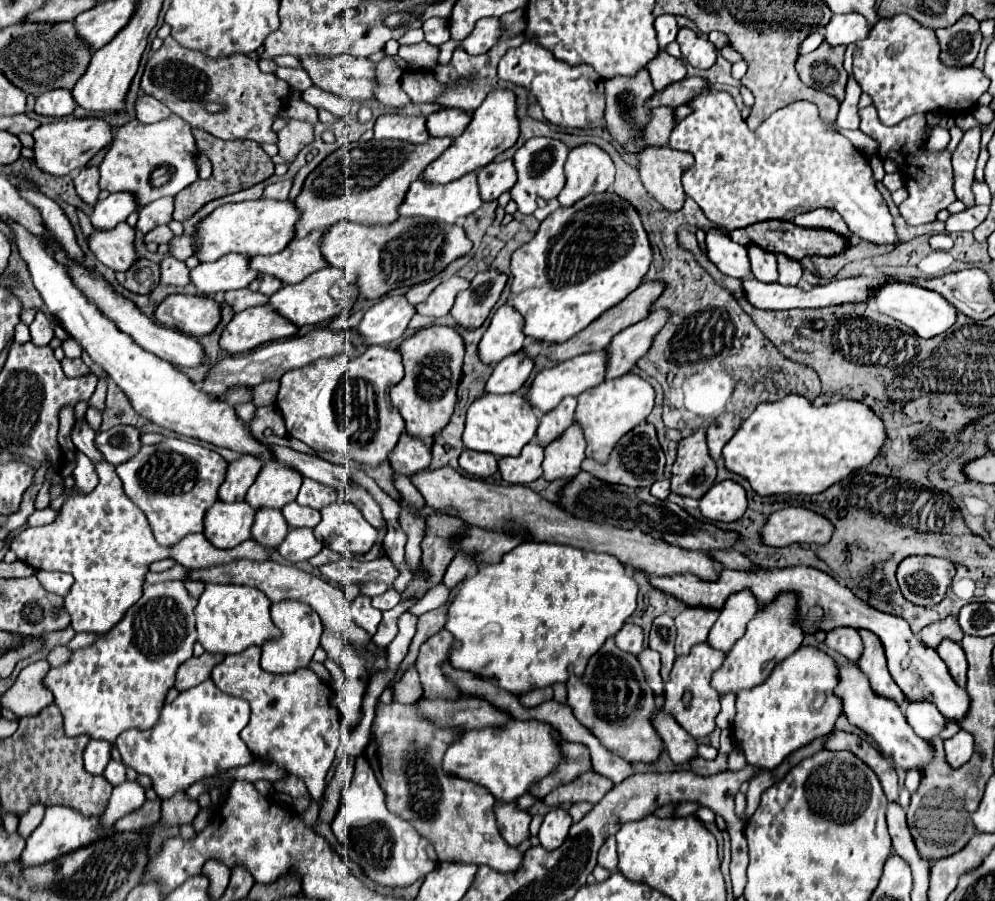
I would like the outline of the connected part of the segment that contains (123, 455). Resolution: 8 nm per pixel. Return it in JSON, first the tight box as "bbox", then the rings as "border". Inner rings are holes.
{"bbox":[96,426,140,466],"border":[[[114,426],[96,436],[96,448],[102,458],[114,466],[132,458],[140,446],[140,432],[132,426]]]}

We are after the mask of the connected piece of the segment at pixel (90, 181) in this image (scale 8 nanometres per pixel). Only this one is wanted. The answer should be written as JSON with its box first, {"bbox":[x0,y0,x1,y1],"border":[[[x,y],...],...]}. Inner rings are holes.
{"bbox":[74,168,100,206],"border":[[[82,168],[80,174],[74,178],[76,194],[82,198],[82,202],[94,206],[100,194],[98,188],[98,168]]]}

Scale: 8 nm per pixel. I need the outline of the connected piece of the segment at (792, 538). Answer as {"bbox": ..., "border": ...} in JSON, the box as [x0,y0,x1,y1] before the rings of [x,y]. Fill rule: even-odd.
{"bbox":[760,508,832,548],"border":[[[782,508],[768,516],[760,530],[760,540],[766,546],[782,548],[790,544],[824,544],[832,536],[832,524],[806,508]]]}

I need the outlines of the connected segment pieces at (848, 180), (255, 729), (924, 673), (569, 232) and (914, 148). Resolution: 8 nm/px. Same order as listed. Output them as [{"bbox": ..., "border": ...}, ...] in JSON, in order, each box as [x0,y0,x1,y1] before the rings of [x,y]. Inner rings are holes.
[{"bbox":[670,88,902,246],"border":[[[706,88],[696,100],[690,102],[690,106],[694,108],[694,112],[692,112],[688,118],[680,120],[678,126],[672,130],[672,134],[670,134],[670,148],[682,150],[682,152],[690,152],[690,154],[694,156],[694,166],[692,166],[690,170],[686,170],[684,180],[682,180],[682,182],[684,182],[684,192],[702,208],[704,216],[706,216],[710,222],[722,226],[724,230],[736,230],[736,228],[744,228],[744,226],[750,226],[750,224],[756,224],[756,222],[766,222],[766,220],[792,222],[792,218],[794,218],[796,214],[804,214],[804,212],[808,212],[808,210],[816,210],[816,208],[826,206],[826,208],[836,210],[836,212],[844,218],[844,222],[848,224],[848,228],[852,230],[852,234],[858,236],[858,238],[864,240],[864,242],[872,242],[872,244],[878,244],[878,246],[882,246],[882,244],[900,244],[900,242],[902,242],[902,240],[898,240],[898,236],[896,236],[896,228],[894,228],[892,214],[890,214],[884,198],[880,196],[880,192],[878,192],[878,188],[876,188],[876,182],[874,182],[874,178],[872,178],[872,170],[870,170],[870,166],[866,164],[864,154],[862,154],[860,150],[856,150],[848,138],[840,136],[838,132],[834,132],[830,126],[826,126],[826,124],[822,122],[816,104],[812,104],[812,102],[794,102],[794,104],[790,104],[790,106],[774,112],[770,118],[766,118],[754,132],[748,130],[746,122],[744,122],[742,116],[740,116],[740,110],[736,108],[736,104],[734,104],[734,100],[732,100],[732,96],[730,96],[728,92],[714,92],[712,88]]]},{"bbox":[210,646,340,802],"border":[[[252,646],[252,648],[244,650],[242,654],[226,656],[218,666],[214,666],[210,678],[222,692],[250,702],[252,718],[240,736],[246,742],[252,756],[256,760],[276,762],[282,768],[286,768],[288,774],[300,776],[304,780],[310,796],[316,802],[320,802],[320,798],[324,796],[324,790],[326,790],[326,782],[324,782],[326,772],[332,766],[334,752],[340,744],[340,710],[334,706],[336,692],[326,682],[322,682],[310,668],[302,668],[302,670],[296,670],[292,674],[282,674],[282,676],[264,672],[260,668],[260,648],[258,646]]]},{"bbox":[648,566,970,722],"border":[[[790,566],[790,568],[782,568],[782,570],[772,570],[772,568],[728,570],[728,568],[724,568],[720,572],[720,576],[712,582],[704,582],[698,576],[690,574],[690,572],[676,574],[676,576],[666,576],[666,578],[648,576],[648,580],[656,590],[678,598],[686,606],[700,606],[700,608],[710,608],[710,610],[720,610],[724,606],[724,602],[728,600],[728,596],[734,594],[734,592],[740,592],[740,590],[750,590],[760,608],[774,602],[774,598],[778,594],[796,594],[798,610],[802,614],[808,608],[818,606],[818,608],[824,610],[824,614],[832,616],[830,620],[818,624],[820,630],[830,632],[834,628],[848,626],[848,628],[854,628],[854,630],[870,630],[872,634],[876,634],[880,638],[882,646],[884,646],[892,680],[900,686],[900,690],[906,694],[908,700],[930,700],[944,714],[944,718],[952,720],[952,722],[962,722],[962,718],[966,716],[966,712],[970,708],[970,698],[968,698],[966,690],[956,686],[956,682],[952,680],[946,664],[940,660],[936,650],[924,646],[912,634],[912,630],[910,630],[908,622],[904,622],[904,618],[890,616],[890,614],[884,614],[880,610],[874,610],[872,606],[868,606],[866,602],[856,598],[846,586],[842,586],[840,582],[836,582],[832,576],[828,576],[822,570],[816,570],[816,568],[810,568],[810,566]]]},{"bbox":[510,192,652,344],"border":[[[614,192],[588,194],[570,208],[558,208],[540,224],[534,238],[512,254],[514,282],[510,302],[524,318],[524,336],[548,344],[566,342],[634,292],[642,284],[650,262],[652,248],[636,208]]]},{"bbox":[860,106,956,226],"border":[[[868,106],[868,108],[860,110],[860,118],[862,118],[860,130],[878,142],[878,156],[882,160],[896,162],[898,170],[904,174],[908,198],[904,204],[898,206],[902,218],[912,226],[934,222],[936,214],[940,210],[948,208],[956,200],[956,196],[952,190],[954,176],[952,176],[952,164],[950,164],[948,148],[938,150],[938,152],[928,152],[928,148],[926,148],[928,136],[926,136],[926,126],[924,126],[926,124],[924,114],[910,116],[896,126],[884,126],[878,118],[876,108]]]}]

